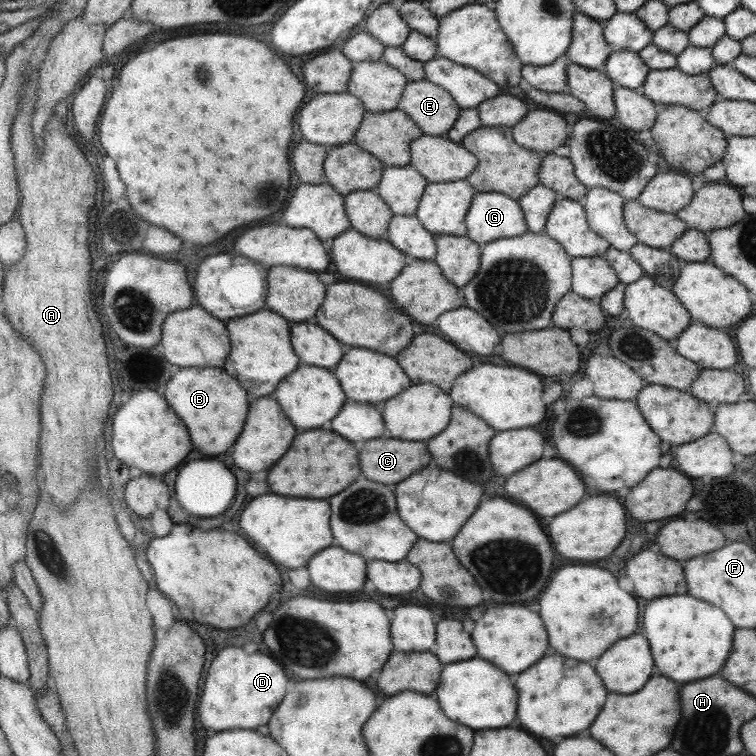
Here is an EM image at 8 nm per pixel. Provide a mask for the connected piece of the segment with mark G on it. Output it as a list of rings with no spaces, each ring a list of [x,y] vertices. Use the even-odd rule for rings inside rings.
[[[497,191],[476,192],[464,223],[466,237],[479,245],[528,231],[517,200]]]

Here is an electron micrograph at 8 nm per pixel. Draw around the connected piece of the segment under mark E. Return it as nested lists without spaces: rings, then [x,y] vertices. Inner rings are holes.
[[[425,79],[408,81],[397,108],[409,116],[423,135],[429,136],[445,136],[461,109],[445,89]]]

